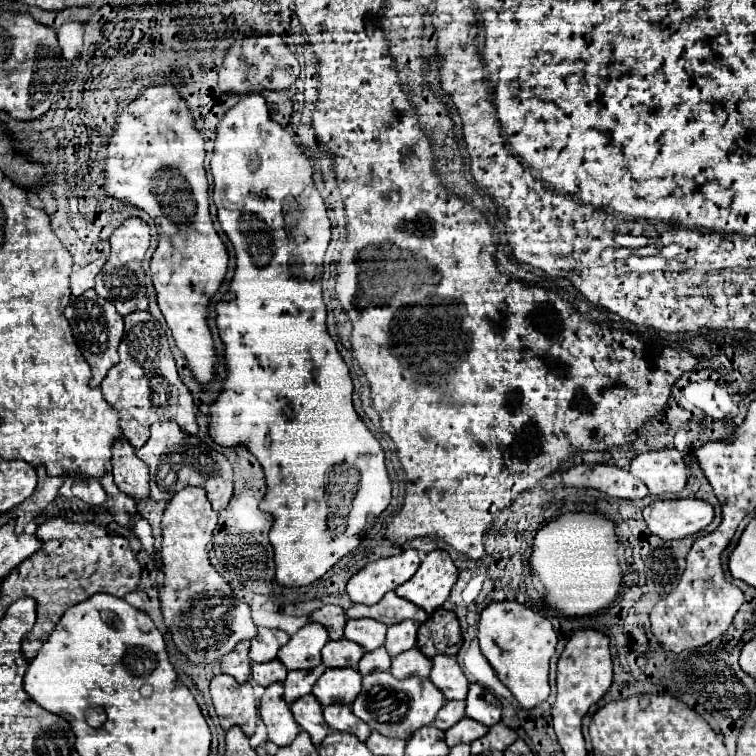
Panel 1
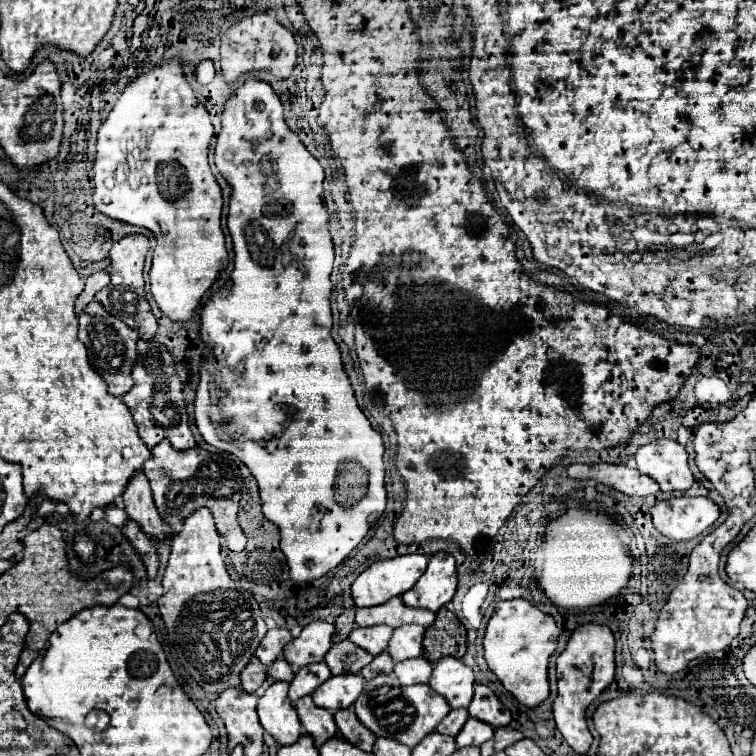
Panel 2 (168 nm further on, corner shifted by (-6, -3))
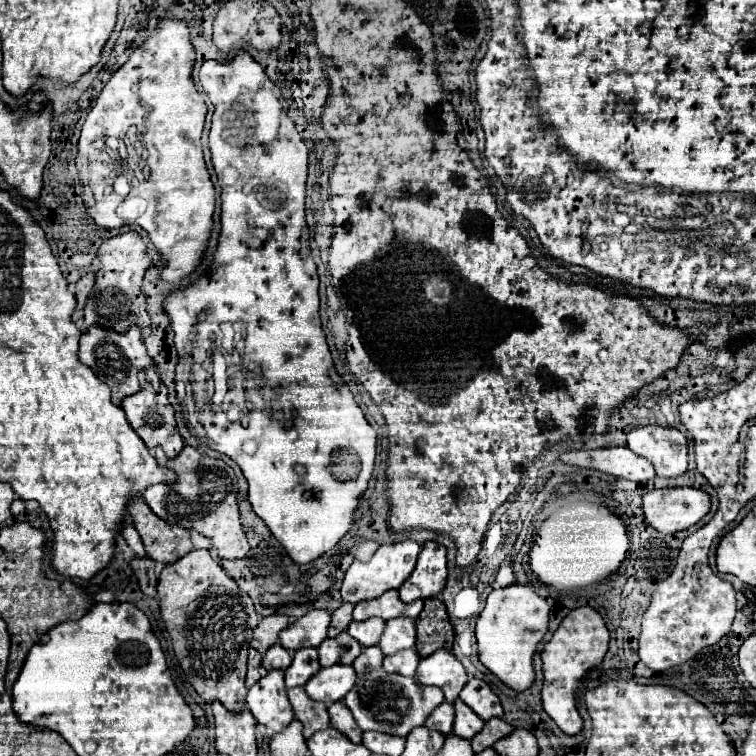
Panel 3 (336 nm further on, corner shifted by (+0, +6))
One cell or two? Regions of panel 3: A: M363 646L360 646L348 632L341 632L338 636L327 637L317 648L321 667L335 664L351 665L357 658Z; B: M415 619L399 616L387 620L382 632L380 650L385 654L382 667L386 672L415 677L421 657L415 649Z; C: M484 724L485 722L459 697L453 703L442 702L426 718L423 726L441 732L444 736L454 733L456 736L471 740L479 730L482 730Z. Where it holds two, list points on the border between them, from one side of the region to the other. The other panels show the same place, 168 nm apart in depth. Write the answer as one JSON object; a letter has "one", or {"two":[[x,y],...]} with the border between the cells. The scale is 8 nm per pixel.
{"A":"one","B":{"two":[[414,648],[404,648],[396,653],[385,655]]},"C":{"two":[[453,703],[453,718],[453,732]]}}

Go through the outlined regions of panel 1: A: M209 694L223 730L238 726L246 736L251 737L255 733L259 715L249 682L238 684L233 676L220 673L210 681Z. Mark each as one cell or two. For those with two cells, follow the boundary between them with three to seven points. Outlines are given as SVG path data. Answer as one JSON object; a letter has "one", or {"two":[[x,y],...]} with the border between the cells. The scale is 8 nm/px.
{"A":"one"}

